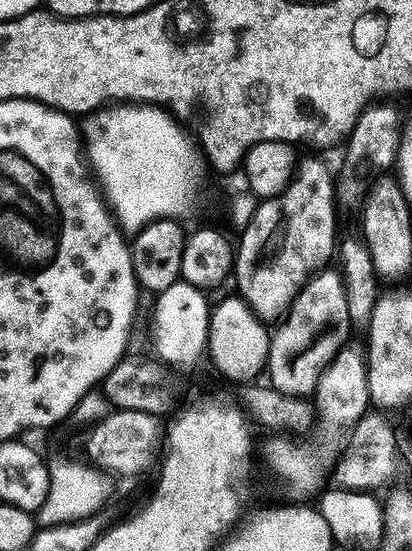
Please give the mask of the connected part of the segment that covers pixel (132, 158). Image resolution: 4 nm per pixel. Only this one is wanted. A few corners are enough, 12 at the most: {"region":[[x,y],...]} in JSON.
{"region":[[156,105],[84,116],[118,224],[160,218],[190,136]]}

